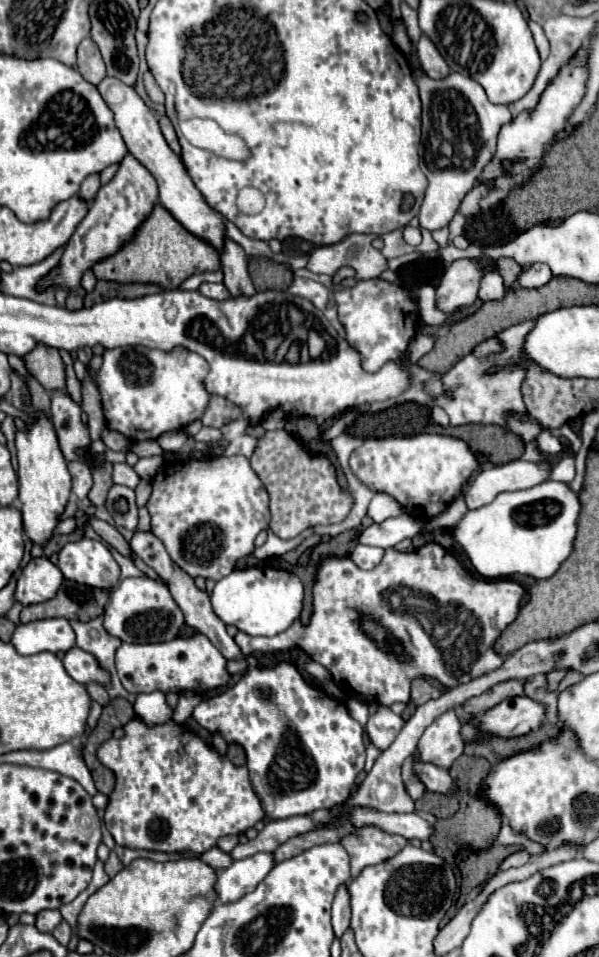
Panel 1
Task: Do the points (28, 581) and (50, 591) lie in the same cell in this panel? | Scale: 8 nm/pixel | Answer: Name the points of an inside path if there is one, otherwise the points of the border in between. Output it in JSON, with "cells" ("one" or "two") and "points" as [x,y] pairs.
{"cells":"one","points":[[39,587]]}

